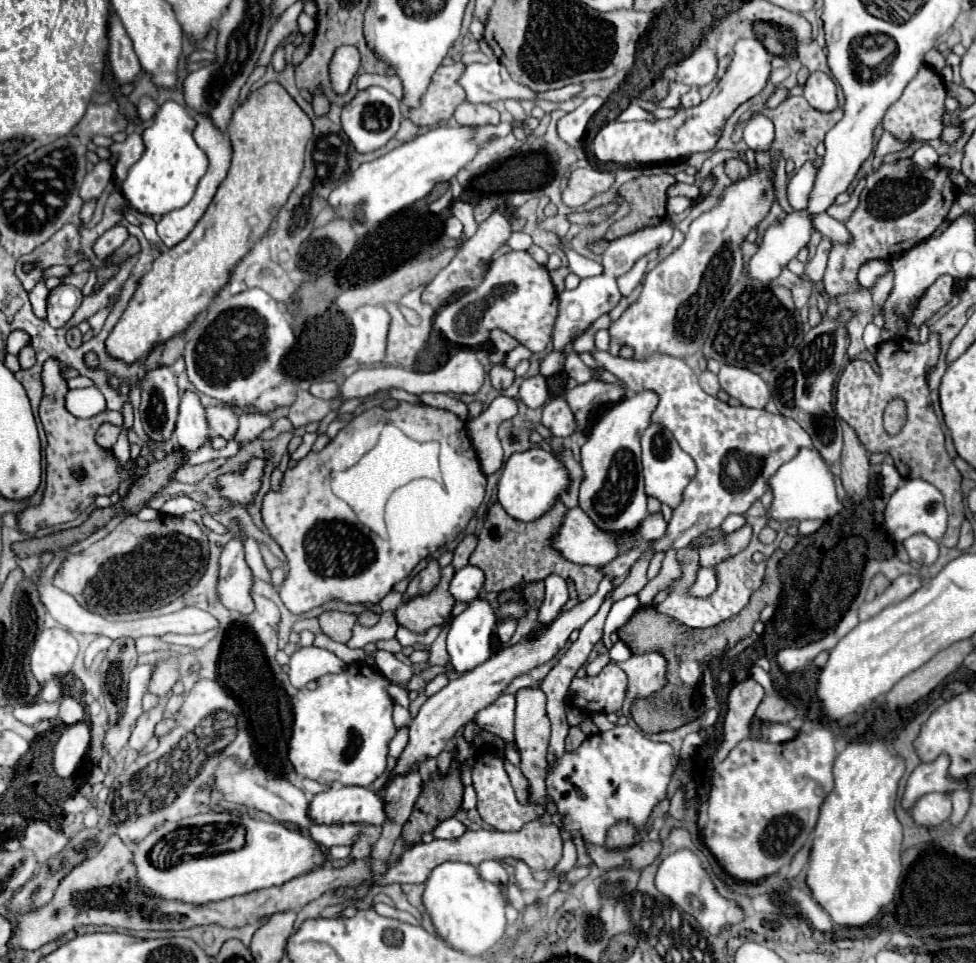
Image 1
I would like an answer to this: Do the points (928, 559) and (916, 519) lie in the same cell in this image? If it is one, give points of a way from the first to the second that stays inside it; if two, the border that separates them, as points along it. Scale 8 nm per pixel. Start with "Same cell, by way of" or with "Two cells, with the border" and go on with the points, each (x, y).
Two cells, with the border (903, 543), (908, 537), (917, 534), (927, 535), (930, 539), (940, 543)

